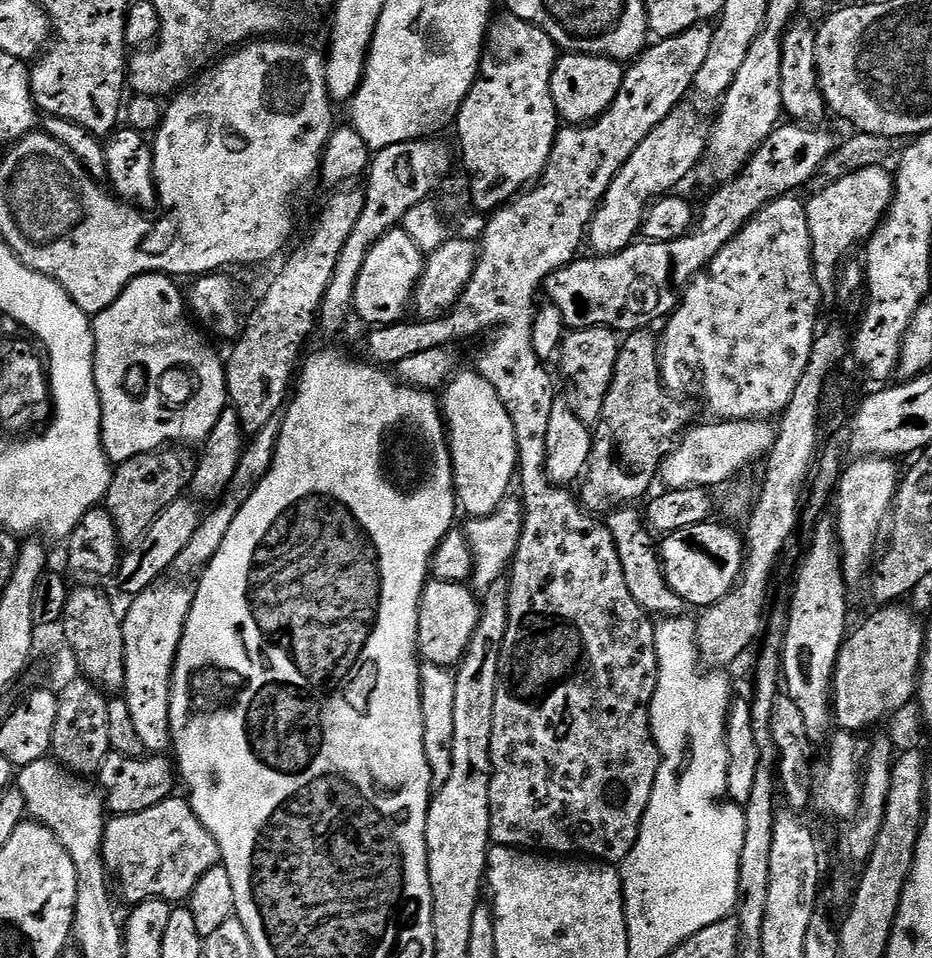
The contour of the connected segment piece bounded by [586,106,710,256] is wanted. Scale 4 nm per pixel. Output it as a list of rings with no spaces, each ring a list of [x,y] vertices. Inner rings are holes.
[[[689,106],[675,108],[650,134],[630,158],[618,170],[610,190],[596,207],[592,223],[588,225],[587,243],[592,244],[592,252],[598,256],[613,256],[614,253],[627,248],[641,235],[644,227],[644,216],[653,200],[669,195],[691,172],[697,171],[708,150],[709,125],[696,116]]]

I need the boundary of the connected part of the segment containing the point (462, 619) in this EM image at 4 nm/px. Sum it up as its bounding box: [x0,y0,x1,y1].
[418,578,481,669]

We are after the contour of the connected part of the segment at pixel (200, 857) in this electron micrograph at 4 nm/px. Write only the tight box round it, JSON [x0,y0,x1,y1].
[104,798,221,906]

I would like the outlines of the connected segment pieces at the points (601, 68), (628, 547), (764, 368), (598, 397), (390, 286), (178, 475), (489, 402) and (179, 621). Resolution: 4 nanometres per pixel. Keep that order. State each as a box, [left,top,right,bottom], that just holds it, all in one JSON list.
[[551,53,624,126],[606,506,686,618],[658,194,822,420],[559,328,621,426],[352,227,426,326],[106,446,197,546],[442,370,520,518],[123,582,195,754]]

